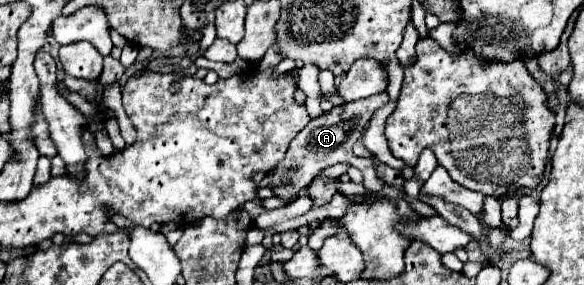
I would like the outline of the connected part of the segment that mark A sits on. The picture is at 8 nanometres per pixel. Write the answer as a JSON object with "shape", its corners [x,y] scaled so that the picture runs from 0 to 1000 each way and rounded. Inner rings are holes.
{"shape":[[[663,323],[656,330],[642,330],[628,351],[611,351],[611,358],[598,358],[591,365],[584,386],[570,379],[560,400],[550,400],[546,414],[533,421],[529,442],[522,442],[509,484],[498,498],[485,568],[478,568],[478,582],[471,582],[464,604],[464,639],[461,660],[467,667],[467,681],[474,695],[481,695],[488,716],[498,716],[509,702],[512,674],[522,667],[533,632],[557,589],[577,575],[577,568],[598,568],[608,540],[604,540],[604,505],[622,477],[625,442],[632,435],[639,393],[646,379],[652,379],[656,365],[663,365]]]}

